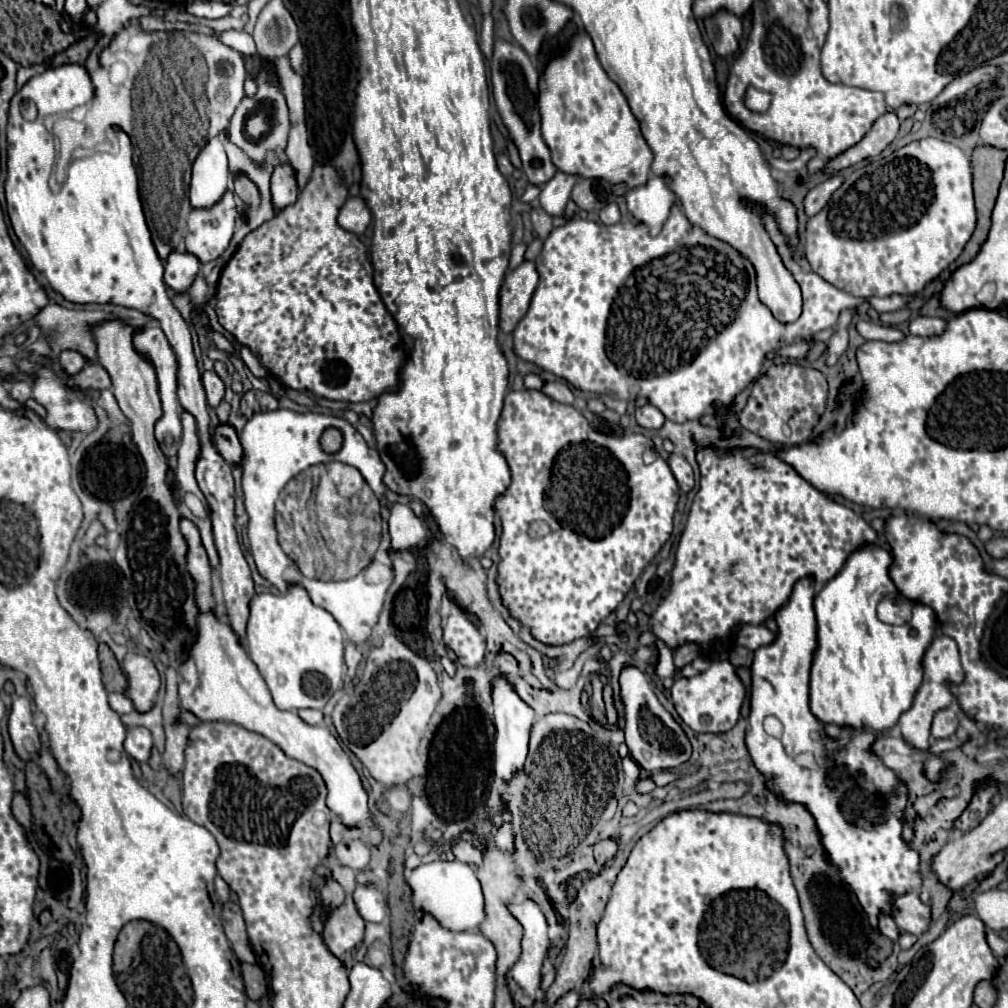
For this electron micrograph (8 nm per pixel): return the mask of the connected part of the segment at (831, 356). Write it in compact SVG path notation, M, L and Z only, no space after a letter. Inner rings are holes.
M846 308L840 312L840 318L834 326L834 334L832 338L828 340L828 366L834 366L838 356L846 350L848 346L848 326L852 322L852 316L854 316L854 310L852 308Z

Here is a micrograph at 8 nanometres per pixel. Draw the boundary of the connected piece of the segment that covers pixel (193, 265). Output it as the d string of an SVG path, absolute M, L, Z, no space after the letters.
M170 252L164 262L164 282L174 292L186 292L200 270L200 260L190 252Z

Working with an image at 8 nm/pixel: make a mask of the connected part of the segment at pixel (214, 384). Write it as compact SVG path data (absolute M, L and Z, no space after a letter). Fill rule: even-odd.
M212 370L212 372L202 372L202 384L206 390L206 398L208 404L212 408L216 408L220 404L220 400L224 398L224 382L220 380L220 376Z

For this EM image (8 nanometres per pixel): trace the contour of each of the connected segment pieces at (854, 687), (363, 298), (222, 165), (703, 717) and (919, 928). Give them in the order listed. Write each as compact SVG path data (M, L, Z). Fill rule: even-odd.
M862 544L858 550L850 554L840 574L830 582L826 582L820 594L814 598L818 644L812 658L810 710L824 724L870 728L876 732L892 728L898 722L900 714L912 706L916 690L920 688L922 682L920 660L936 632L934 612L928 606L912 602L912 618L906 624L892 626L878 620L876 606L882 600L882 596L890 592L898 592L888 576L888 566L890 566L888 550L876 544ZM912 630L916 632L916 636L910 634Z
M316 163L296 204L250 232L222 270L216 286L216 314L220 326L238 344L250 348L284 386L328 400L362 402L398 384L402 344L398 326L374 286L366 244L336 222L346 198L348 186L342 174L330 164Z
M212 138L198 158L194 160L190 181L190 204L192 208L210 208L226 192L230 170L224 144L220 138Z
M712 662L706 672L692 678L678 676L672 686L672 702L678 716L692 730L704 732L704 734L708 732L718 734L734 728L734 724L740 718L740 706L744 696L746 696L746 690L730 662Z
M908 892L906 896L902 896L902 900L898 900L898 908L902 908L902 912L898 912L898 916L894 916L896 924L904 930L910 932L914 936L922 936L930 924L932 924L932 908L930 904L920 902L920 892Z

